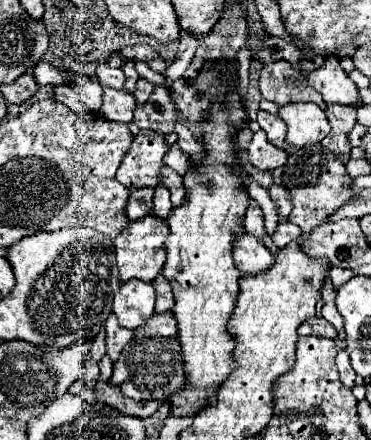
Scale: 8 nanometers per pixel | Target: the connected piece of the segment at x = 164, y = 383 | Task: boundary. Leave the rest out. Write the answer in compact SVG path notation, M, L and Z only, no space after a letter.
M155 314L147 320L147 324L135 330L129 348L121 352L117 364L113 366L111 382L119 384L123 388L123 394L133 400L163 400L163 402L167 402L169 396L183 386L185 372L181 348L177 344L177 324L173 314Z

